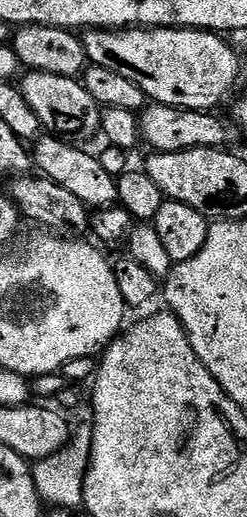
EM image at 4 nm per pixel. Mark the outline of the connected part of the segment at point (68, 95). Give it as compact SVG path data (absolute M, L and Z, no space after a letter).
M30 71L20 81L24 99L28 99L28 107L36 111L43 130L47 134L61 137L71 143L90 143L99 136L102 128L102 109L92 99L85 84L81 80L64 75L48 75L44 71Z

